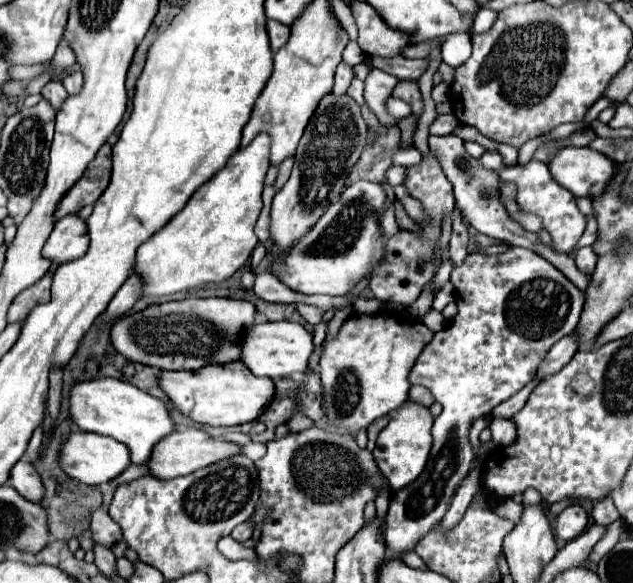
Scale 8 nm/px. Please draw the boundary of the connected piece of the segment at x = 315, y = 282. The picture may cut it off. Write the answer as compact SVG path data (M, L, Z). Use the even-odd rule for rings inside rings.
M352 183L342 191L338 201L330 203L320 221L292 249L272 263L270 273L304 295L348 295L372 273L374 263L384 259L386 237L382 237L378 221L384 201L386 193L378 183Z

